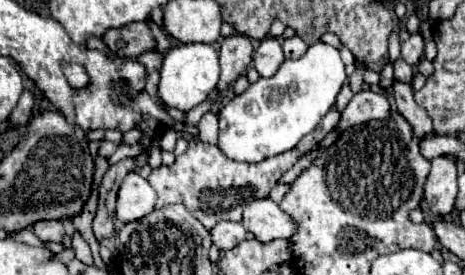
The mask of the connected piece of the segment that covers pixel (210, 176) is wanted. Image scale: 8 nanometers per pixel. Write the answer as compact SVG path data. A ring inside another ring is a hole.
M333 107L321 119L319 127L315 127L315 131L311 131L311 135L305 135L297 143L295 149L275 155L271 159L263 159L263 163L255 163L255 165L235 163L235 161L227 159L219 151L217 145L207 145L207 143L201 143L197 137L193 137L189 141L185 155L177 157L171 167L163 165L159 169L153 169L151 175L147 177L149 185L157 191L157 207L163 207L169 203L181 203L191 211L191 215L195 215L195 219L199 219L203 223L203 227L207 227L207 231L211 231L215 227L215 223L219 223L219 221L241 221L245 205L251 199L269 197L271 189L277 185L281 175L285 171L289 171L297 163L299 157L303 157L307 151L317 147L323 141L323 137L339 123L339 117L341 115ZM251 193L255 193L255 197Z

